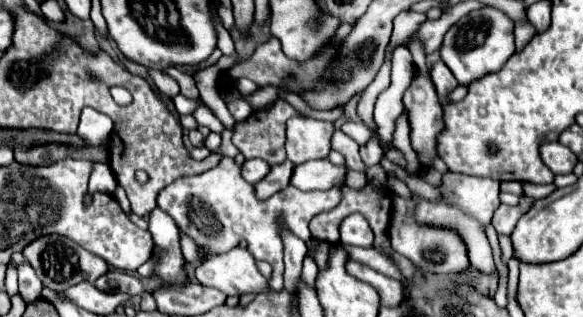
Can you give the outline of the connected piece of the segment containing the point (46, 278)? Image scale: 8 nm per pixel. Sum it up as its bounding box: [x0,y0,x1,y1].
[21,233,107,291]

